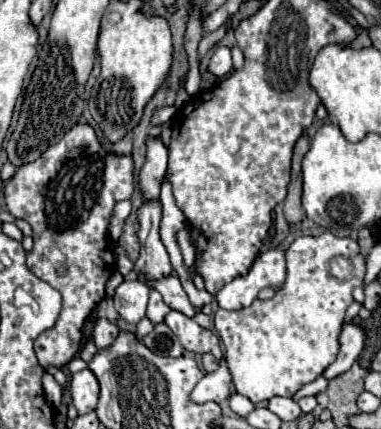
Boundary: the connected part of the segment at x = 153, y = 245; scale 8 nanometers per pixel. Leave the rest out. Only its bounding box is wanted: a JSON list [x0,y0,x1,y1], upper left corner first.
[135,202,171,278]

